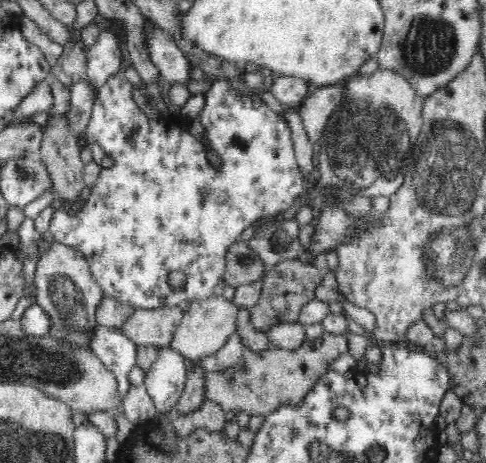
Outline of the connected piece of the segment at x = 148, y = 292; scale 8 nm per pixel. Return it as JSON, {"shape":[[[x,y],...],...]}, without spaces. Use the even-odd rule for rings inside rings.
{"shape":[[[116,75],[111,76],[107,80],[107,83],[99,87],[84,138],[89,143],[97,143],[97,145],[105,151],[107,156],[111,156],[111,159],[113,159],[115,163],[110,168],[100,168],[97,183],[94,183],[91,188],[91,194],[85,203],[85,207],[83,207],[79,213],[73,213],[73,215],[71,215],[71,213],[65,211],[65,209],[57,209],[57,211],[54,211],[47,233],[51,235],[53,241],[77,248],[85,256],[85,259],[88,261],[90,272],[92,273],[92,279],[101,286],[101,290],[105,296],[114,297],[114,299],[117,299],[123,304],[128,304],[133,309],[157,310],[162,306],[180,306],[180,304],[185,301],[191,303],[195,300],[208,299],[213,295],[215,285],[219,283],[219,279],[223,277],[226,268],[225,259],[229,255],[231,247],[238,241],[241,233],[243,233],[249,225],[253,225],[255,221],[259,221],[261,217],[277,215],[277,213],[287,211],[287,209],[295,203],[297,197],[301,197],[301,193],[303,193],[305,189],[312,191],[315,182],[312,180],[305,182],[303,174],[301,174],[299,166],[297,166],[295,152],[293,151],[292,130],[285,116],[271,110],[264,102],[256,100],[249,90],[246,92],[246,98],[239,99],[238,96],[233,95],[232,91],[226,89],[225,82],[219,82],[215,85],[215,88],[209,94],[209,103],[205,105],[197,117],[198,122],[204,127],[206,133],[205,144],[203,140],[195,138],[195,136],[189,132],[189,120],[183,118],[182,115],[179,118],[147,118],[145,112],[143,112],[133,100],[133,88],[133,84],[131,84],[127,78]],[[207,147],[208,149],[214,149],[214,152],[219,156],[221,163],[218,168],[215,168],[215,166],[211,165],[211,162],[209,162],[209,158],[207,158]],[[174,274],[182,274],[182,276],[184,276],[184,280],[182,280],[180,286],[174,286],[174,284],[172,284],[172,276],[174,276]]]}

